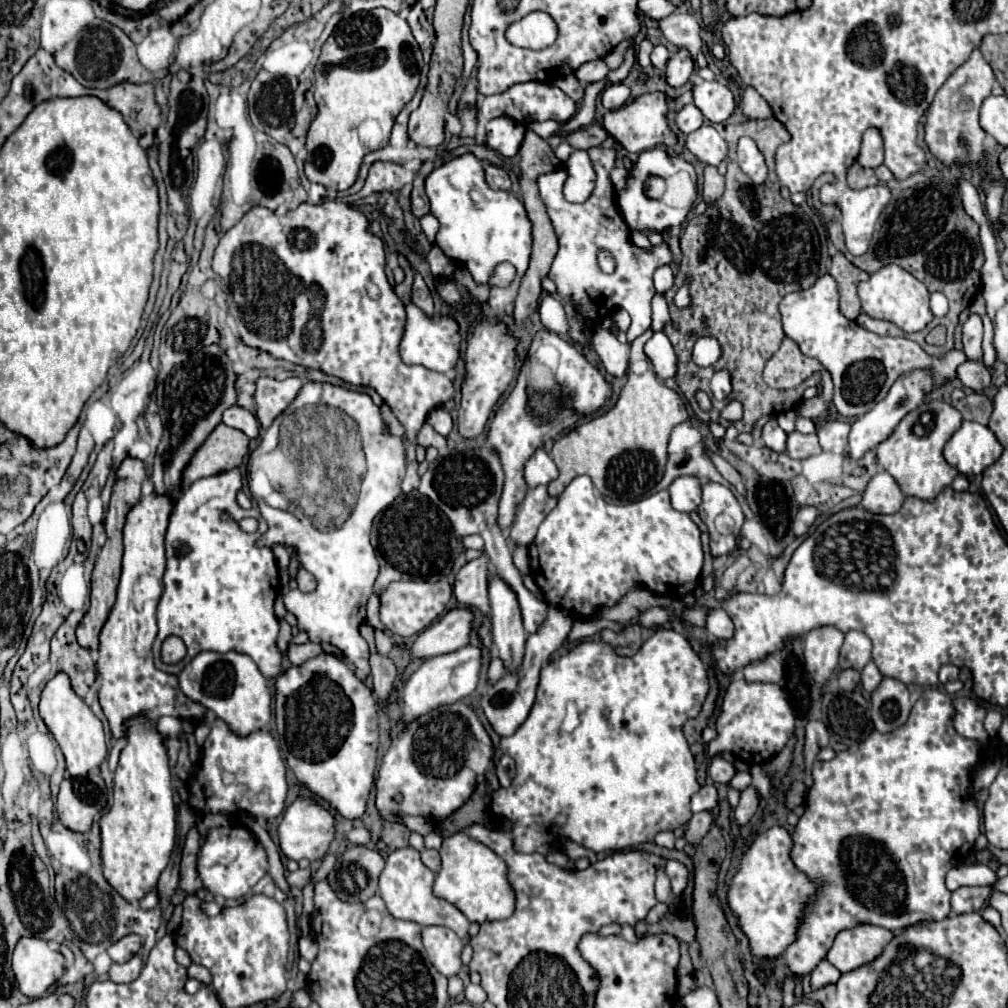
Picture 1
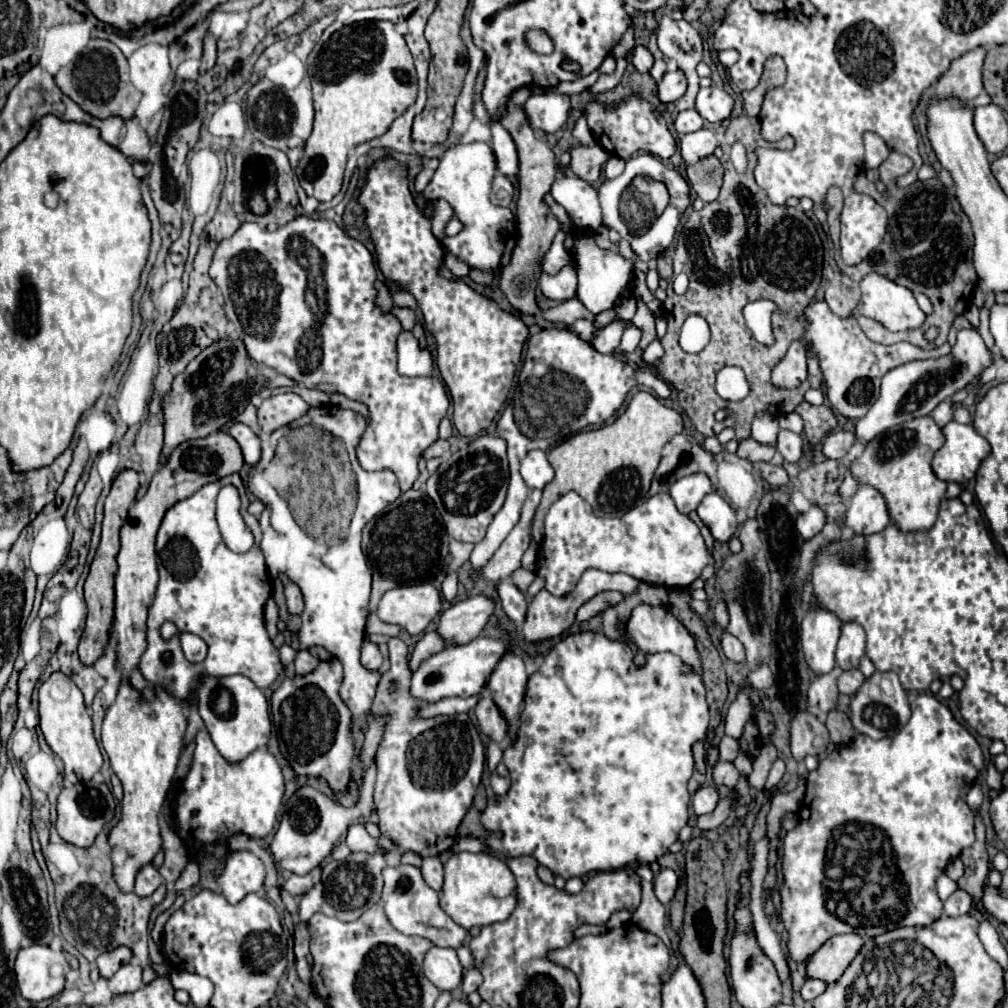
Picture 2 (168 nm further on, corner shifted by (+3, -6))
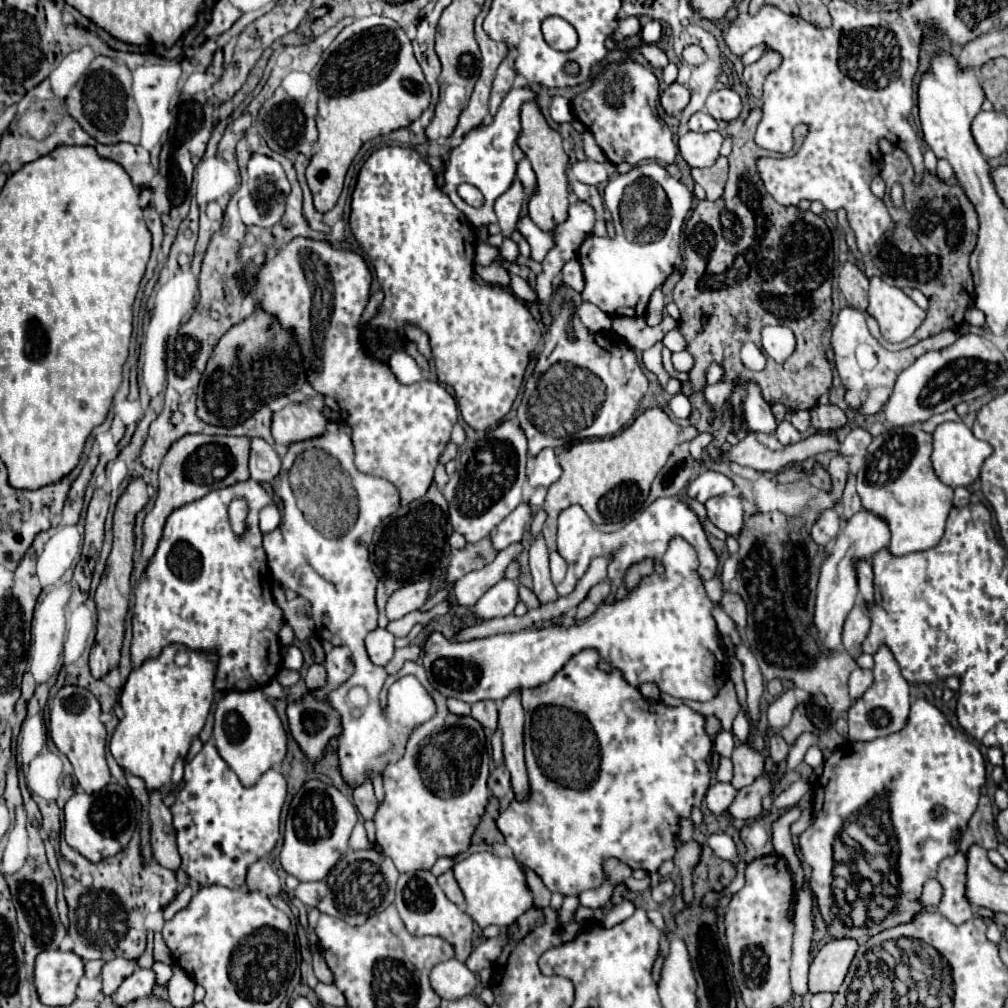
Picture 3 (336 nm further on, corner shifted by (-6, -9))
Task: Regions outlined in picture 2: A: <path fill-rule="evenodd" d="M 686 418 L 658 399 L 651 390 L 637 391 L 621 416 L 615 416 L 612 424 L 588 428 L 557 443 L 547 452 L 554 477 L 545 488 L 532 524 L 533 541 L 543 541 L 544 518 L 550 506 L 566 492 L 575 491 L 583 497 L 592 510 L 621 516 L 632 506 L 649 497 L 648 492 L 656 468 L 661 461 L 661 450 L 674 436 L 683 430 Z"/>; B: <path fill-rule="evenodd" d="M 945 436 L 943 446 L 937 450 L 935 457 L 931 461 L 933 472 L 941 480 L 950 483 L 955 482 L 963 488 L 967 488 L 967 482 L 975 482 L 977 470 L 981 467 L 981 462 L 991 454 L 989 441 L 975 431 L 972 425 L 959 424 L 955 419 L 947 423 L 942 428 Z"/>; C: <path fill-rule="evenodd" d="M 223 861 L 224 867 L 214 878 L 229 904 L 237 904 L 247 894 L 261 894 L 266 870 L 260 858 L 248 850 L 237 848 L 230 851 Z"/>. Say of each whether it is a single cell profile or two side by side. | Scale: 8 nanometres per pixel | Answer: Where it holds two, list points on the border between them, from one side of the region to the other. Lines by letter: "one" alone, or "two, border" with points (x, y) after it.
A: one
B: one
C: one

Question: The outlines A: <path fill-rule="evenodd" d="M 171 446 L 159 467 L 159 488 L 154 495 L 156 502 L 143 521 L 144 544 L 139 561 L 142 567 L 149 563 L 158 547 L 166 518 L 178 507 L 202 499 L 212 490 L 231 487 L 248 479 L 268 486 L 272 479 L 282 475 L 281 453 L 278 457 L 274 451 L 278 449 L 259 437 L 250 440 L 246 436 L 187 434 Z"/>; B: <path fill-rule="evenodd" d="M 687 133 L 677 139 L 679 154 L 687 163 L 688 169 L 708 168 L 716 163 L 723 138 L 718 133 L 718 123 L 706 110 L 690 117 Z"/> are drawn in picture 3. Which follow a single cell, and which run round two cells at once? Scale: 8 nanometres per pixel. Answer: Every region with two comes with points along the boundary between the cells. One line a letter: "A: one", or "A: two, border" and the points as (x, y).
A: two, border (251, 440), (248, 456), (248, 472), (251, 478)
B: two, border (687, 130), (702, 131), (716, 131)

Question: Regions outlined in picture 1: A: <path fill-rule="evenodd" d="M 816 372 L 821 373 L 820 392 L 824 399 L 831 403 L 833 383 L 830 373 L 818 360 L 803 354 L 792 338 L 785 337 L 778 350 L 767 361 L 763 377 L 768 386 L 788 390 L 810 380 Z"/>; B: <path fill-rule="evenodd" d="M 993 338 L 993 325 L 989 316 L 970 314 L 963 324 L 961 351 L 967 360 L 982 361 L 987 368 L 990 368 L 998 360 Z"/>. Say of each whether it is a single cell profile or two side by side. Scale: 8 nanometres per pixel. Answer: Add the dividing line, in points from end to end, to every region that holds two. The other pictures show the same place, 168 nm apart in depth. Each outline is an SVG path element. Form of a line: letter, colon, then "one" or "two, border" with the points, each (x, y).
A: one
B: two, border (981, 317), (982, 339), (981, 360)

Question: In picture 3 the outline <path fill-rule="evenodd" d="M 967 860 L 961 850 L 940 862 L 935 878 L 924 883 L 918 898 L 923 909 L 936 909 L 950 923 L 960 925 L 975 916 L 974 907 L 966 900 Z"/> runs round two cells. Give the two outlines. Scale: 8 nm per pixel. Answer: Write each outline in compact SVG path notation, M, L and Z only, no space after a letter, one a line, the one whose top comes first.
M961 850L955 855L949 855L940 862L935 878L941 887L943 894L937 906L937 912L941 913L950 923L960 925L975 916L974 907L966 900L967 860Z
M932 878L924 883L922 892L918 898L918 904L923 909L936 909L939 905L939 901L943 894L943 887L936 881L936 878Z

